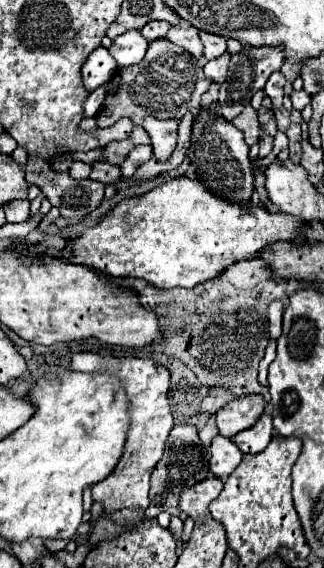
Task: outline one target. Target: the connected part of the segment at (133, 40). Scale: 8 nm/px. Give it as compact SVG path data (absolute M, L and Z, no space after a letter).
M128 30L120 34L120 38L116 38L108 50L112 58L118 62L118 66L124 68L128 64L140 62L146 54L146 48L148 48L148 40L144 40L140 30Z

